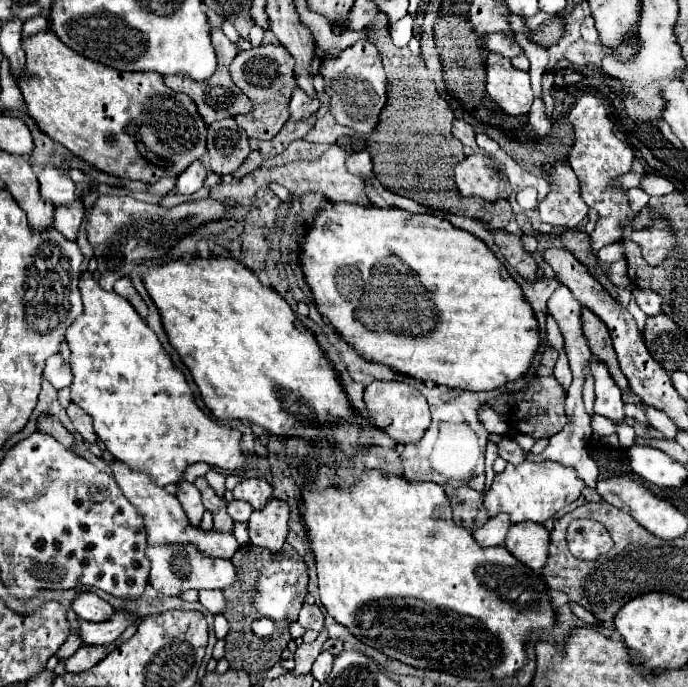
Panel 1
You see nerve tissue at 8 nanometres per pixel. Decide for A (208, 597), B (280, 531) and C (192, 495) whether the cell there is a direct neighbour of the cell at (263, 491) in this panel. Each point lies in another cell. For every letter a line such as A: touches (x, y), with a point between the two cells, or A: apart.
A: apart
B: touches (265, 504)
C: apart

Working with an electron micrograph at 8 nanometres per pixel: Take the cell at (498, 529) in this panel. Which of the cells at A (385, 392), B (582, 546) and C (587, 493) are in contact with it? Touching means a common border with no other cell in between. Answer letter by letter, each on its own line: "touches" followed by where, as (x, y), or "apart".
A: apart
B: apart
C: apart

